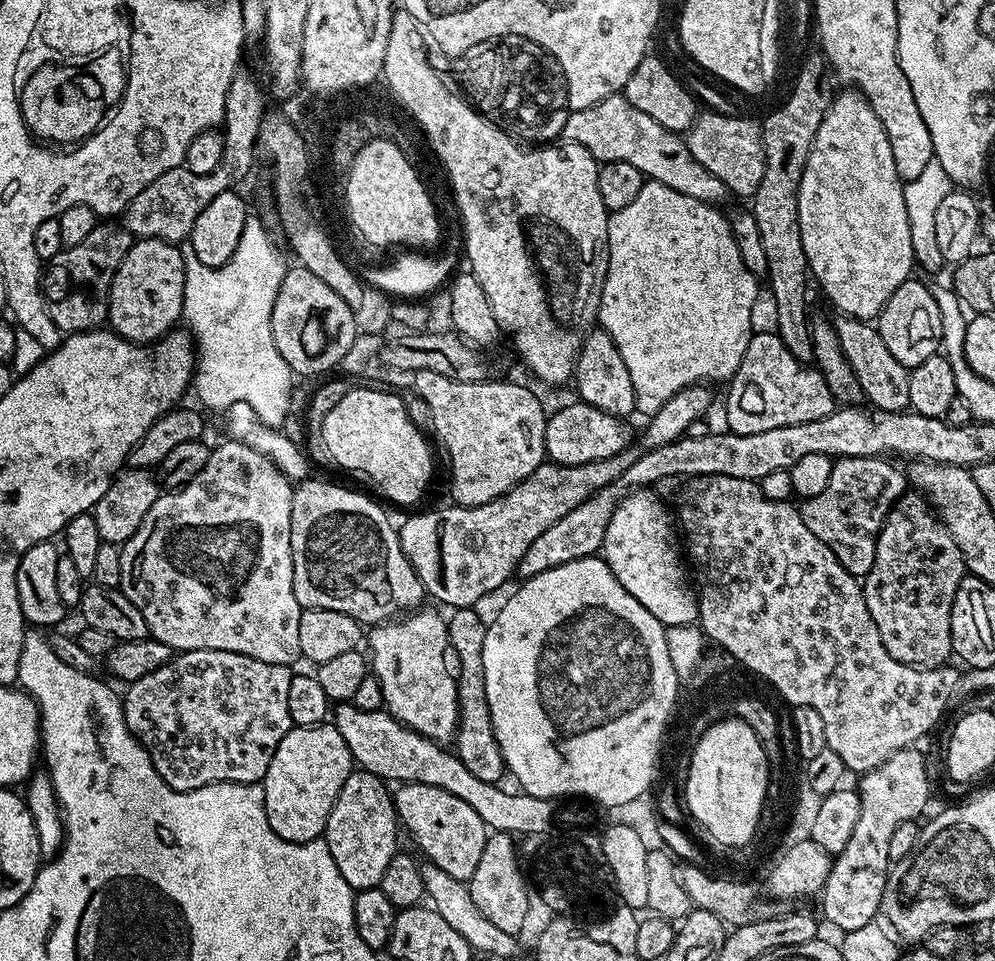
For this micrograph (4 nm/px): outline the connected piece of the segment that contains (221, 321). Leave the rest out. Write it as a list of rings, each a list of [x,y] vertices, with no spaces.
[[[249,215],[246,226],[242,226],[242,238],[238,240],[238,250],[222,266],[202,266],[194,246],[187,242],[179,245],[184,259],[184,314],[183,323],[194,337],[194,348],[198,353],[194,369],[194,392],[208,408],[227,409],[230,398],[246,402],[258,414],[266,426],[283,429],[288,407],[292,404],[292,380],[294,373],[289,364],[278,354],[272,333],[272,311],[274,298],[284,281],[286,263],[278,245],[272,241],[268,228],[256,217]]]

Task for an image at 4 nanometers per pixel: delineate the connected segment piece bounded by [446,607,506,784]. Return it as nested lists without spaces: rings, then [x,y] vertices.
[[[475,607],[457,608],[451,613],[452,617],[447,617],[446,620],[448,625],[448,643],[454,646],[454,650],[458,654],[458,662],[460,663],[460,689],[458,690],[460,722],[456,726],[454,751],[460,757],[460,761],[466,766],[466,770],[470,770],[470,774],[474,774],[474,778],[482,778],[482,782],[500,784],[503,781],[503,776],[506,776],[506,769],[504,759],[502,758],[502,750],[494,738],[490,706],[486,702],[486,674],[482,670],[482,642],[486,642],[486,620],[483,620],[476,611]]]

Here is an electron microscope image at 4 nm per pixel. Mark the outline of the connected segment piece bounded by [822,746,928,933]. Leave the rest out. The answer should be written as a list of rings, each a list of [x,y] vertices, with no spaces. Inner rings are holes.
[[[919,747],[903,748],[886,762],[882,762],[874,770],[863,773],[859,777],[858,791],[860,794],[860,809],[858,810],[858,824],[854,826],[854,834],[850,834],[850,842],[846,842],[846,850],[831,861],[829,876],[822,889],[824,896],[824,916],[840,928],[841,933],[862,930],[862,926],[873,923],[880,912],[882,890],[886,886],[886,878],[890,863],[887,858],[890,836],[902,823],[915,821],[924,812],[928,804],[928,768],[924,765],[924,756],[919,752]]]

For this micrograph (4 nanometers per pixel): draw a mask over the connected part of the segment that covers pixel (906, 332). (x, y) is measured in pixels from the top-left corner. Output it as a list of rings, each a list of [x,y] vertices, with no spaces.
[[[916,279],[902,282],[902,286],[890,294],[878,317],[882,342],[886,342],[890,354],[909,370],[918,366],[918,362],[926,362],[926,358],[937,355],[942,347],[942,314],[938,314],[938,302],[934,302],[931,287]]]

